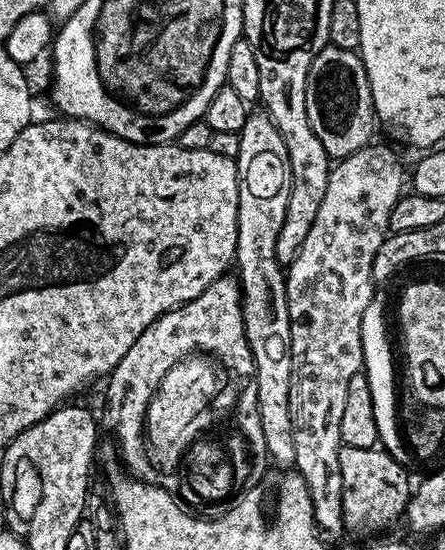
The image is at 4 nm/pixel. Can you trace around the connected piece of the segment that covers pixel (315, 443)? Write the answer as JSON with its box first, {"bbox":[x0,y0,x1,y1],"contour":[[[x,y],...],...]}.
{"bbox":[287,143,406,531],"contour":[[[369,143],[354,155],[339,158],[331,166],[326,195],[318,215],[306,231],[306,239],[287,266],[288,306],[290,307],[290,347],[294,371],[290,379],[290,423],[294,431],[295,472],[302,475],[310,491],[313,517],[323,531],[332,530],[344,516],[342,511],[342,471],[338,467],[342,411],[346,408],[346,387],[350,379],[361,372],[364,364],[362,351],[362,315],[374,300],[372,268],[374,255],[389,236],[390,211],[406,189],[406,169],[396,158],[393,146]]]}

